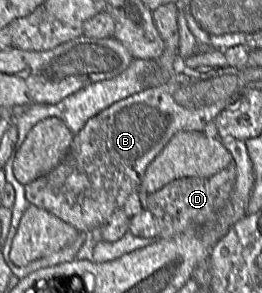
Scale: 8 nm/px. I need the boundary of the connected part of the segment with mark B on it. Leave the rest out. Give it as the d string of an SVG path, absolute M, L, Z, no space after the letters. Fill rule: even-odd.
M176 72L170 79L169 81L167 81L165 84L160 85L160 86L156 86L156 87L151 87L151 88L146 88L136 94L133 94L125 99L122 99L118 102L113 103L112 105L110 105L108 108L104 109L103 111L101 111L100 113L96 114L95 116L91 117L90 119L88 119L88 121L85 123L85 125L83 126L83 128L73 136L73 140L72 143L70 145L70 148L67 152L67 154L65 155L65 157L63 158L63 160L53 169L51 170L49 173L47 173L46 175L43 175L37 179L35 179L34 181L24 185L24 189L25 189L25 197L28 200L28 202L32 205L35 205L36 207L42 208L44 210L49 211L50 213L52 213L53 215L55 215L56 217L58 217L59 219L61 219L62 221L70 224L71 226L73 226L74 228L76 228L79 232L90 232L90 231L98 231L103 225L104 223L109 219L109 217L112 215L112 213L116 210L116 209L121 209L123 207L123 205L125 204L127 198L129 197L129 195L139 186L141 186L141 181L142 178L144 176L144 173L146 171L147 166L154 160L154 158L163 150L163 148L166 146L166 144L170 141L170 139L178 132L180 131L194 131L194 132L202 132L204 127L206 126L207 123L213 121L215 119L215 117L222 111L224 110L229 104L231 104L236 97L231 97L231 98L227 98L225 100L221 100L219 102L216 102L212 105L209 106L205 106L199 109L194 109L194 110L189 110L186 109L180 105L178 105L172 95L180 88L185 87L185 86L189 86L193 83L195 83L198 80L204 80L204 79L197 79L195 77L191 77L190 75L187 75L185 72Z

